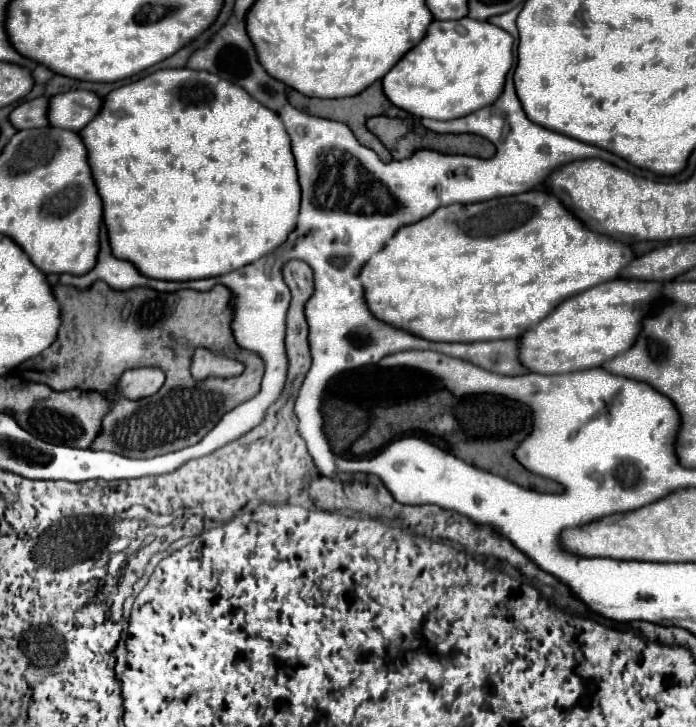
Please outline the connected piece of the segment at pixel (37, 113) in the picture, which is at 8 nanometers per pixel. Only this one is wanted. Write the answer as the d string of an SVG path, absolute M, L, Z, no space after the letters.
M49 96L21 102L9 116L17 130L25 128L43 128L49 126Z

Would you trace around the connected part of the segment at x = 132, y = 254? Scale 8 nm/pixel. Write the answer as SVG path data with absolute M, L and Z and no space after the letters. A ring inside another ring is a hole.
M191 68L157 70L109 92L103 112L79 134L87 144L103 200L111 248L115 256L131 260L143 276L159 280L223 276L279 248L297 224L301 186L283 122L221 76Z

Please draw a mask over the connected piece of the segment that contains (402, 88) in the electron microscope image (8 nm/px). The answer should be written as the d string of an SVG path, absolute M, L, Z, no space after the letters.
M471 18L451 20L451 22L431 22L427 36L411 50L407 52L383 78L383 92L385 96L401 110L415 114L419 118L431 118L431 120L455 120L459 116L467 116L471 112L477 112L489 104L493 104L505 86L505 76L513 66L513 42L515 38L489 24L479 22Z

